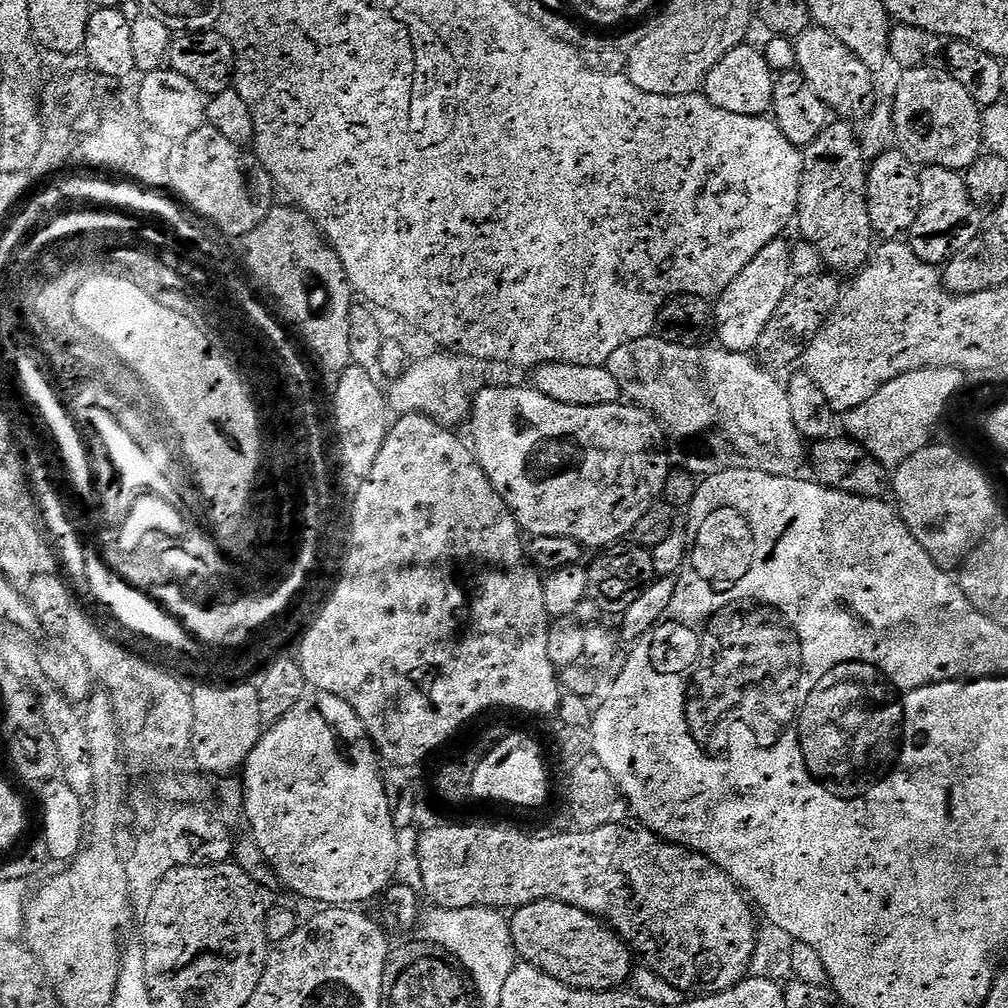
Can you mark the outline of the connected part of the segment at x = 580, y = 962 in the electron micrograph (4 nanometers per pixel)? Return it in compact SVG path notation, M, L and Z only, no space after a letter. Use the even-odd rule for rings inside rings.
M536 900L511 913L512 941L516 955L555 980L576 982L587 992L619 989L632 972L633 953L627 944L589 912L561 900Z

